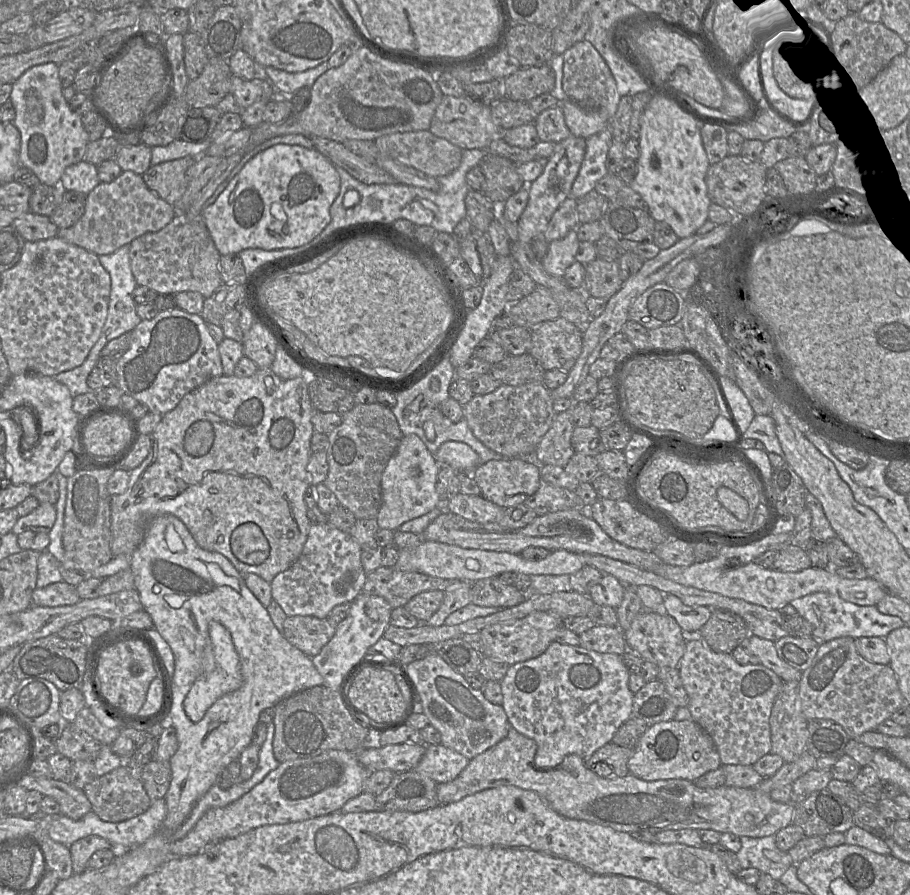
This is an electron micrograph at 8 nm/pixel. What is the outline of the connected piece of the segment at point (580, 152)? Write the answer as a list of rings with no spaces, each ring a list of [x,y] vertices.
[[[572,134],[563,141],[556,143],[553,154],[544,162],[542,174],[528,184],[528,202],[517,222],[520,242],[530,243],[534,238],[543,235],[553,213],[570,196],[572,184],[584,158],[585,149],[585,139]]]

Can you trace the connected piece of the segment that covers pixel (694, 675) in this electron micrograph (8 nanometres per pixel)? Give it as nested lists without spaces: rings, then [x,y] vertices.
[[[702,639],[688,641],[678,670],[689,697],[691,719],[713,740],[722,765],[754,765],[771,751],[769,719],[783,681],[762,664],[740,665],[731,654],[711,650]]]

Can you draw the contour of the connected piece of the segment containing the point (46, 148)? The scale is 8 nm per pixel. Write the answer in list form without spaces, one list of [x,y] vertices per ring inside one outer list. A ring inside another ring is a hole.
[[[46,63],[36,65],[25,71],[13,84],[10,101],[15,108],[14,125],[21,135],[20,164],[31,169],[40,182],[60,188],[61,177],[65,169],[84,160],[88,145],[88,135],[82,124],[82,117],[75,113],[63,96],[59,78],[59,65]]]

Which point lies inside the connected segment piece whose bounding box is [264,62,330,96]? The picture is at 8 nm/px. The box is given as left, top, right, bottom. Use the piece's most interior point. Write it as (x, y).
(285, 83)

